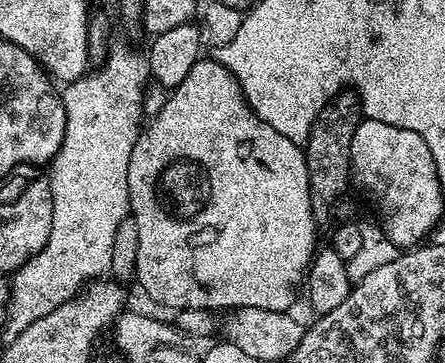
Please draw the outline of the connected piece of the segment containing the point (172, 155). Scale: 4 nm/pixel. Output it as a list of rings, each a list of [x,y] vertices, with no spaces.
[[[200,58],[189,78],[181,82],[164,99],[163,106],[153,118],[151,125],[140,131],[133,146],[133,158],[129,158],[129,202],[131,203],[130,219],[137,226],[137,270],[135,280],[143,287],[143,292],[151,300],[164,304],[170,310],[184,308],[206,308],[210,310],[234,310],[245,306],[257,306],[261,310],[284,311],[286,305],[297,298],[298,290],[305,280],[305,273],[311,267],[311,261],[317,251],[315,231],[317,225],[311,209],[311,191],[309,190],[309,170],[304,149],[294,144],[285,134],[277,134],[247,105],[243,97],[243,88],[235,81],[229,69],[220,64],[218,59]]]

